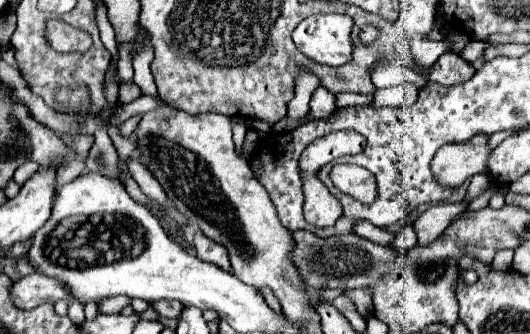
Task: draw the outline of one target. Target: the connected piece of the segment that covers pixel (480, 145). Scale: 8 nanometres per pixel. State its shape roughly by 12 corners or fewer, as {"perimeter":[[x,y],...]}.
{"perimeter":[[487,136],[445,144],[431,160],[443,188],[483,172]]}

